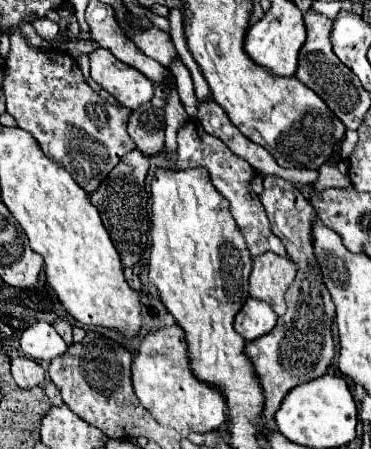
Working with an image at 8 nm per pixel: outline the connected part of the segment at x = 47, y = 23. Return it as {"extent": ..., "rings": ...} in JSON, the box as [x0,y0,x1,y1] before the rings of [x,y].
{"extent":[33,18,59,40],"rings":[[[49,18],[35,20],[35,22],[33,22],[33,28],[37,30],[37,34],[39,34],[43,40],[53,40],[53,38],[59,34],[57,22],[53,22],[53,20],[49,20]]]}

